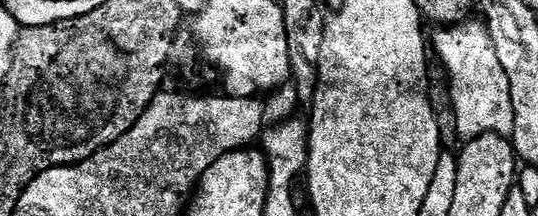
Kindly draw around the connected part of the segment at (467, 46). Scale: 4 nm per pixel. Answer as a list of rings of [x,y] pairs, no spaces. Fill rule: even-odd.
[[[463,20],[457,24],[438,28],[432,34],[432,50],[438,53],[437,61],[446,71],[450,86],[450,106],[454,108],[454,120],[459,134],[464,140],[477,138],[484,133],[497,133],[508,136],[514,130],[515,110],[512,108],[511,86],[508,84],[508,76],[500,64],[496,48],[490,39],[490,32],[481,21],[470,22]]]

